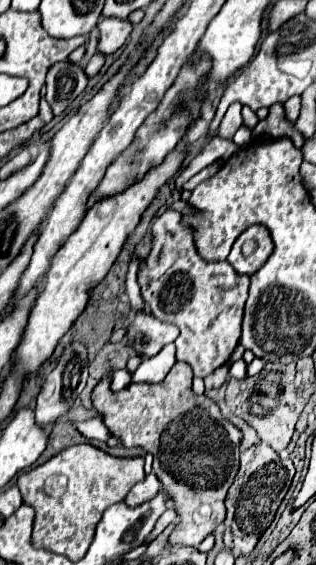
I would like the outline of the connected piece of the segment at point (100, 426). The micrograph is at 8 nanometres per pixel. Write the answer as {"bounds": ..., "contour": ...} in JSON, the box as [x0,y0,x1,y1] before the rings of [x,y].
{"bounds":[70,416,110,442],"contour":[[[94,416],[94,418],[90,418],[90,420],[86,420],[86,422],[70,422],[82,436],[86,436],[86,438],[94,438],[94,440],[102,440],[102,442],[106,442],[108,438],[110,438],[110,432],[108,432],[108,428],[104,426],[104,422],[100,420],[100,416]]]}

